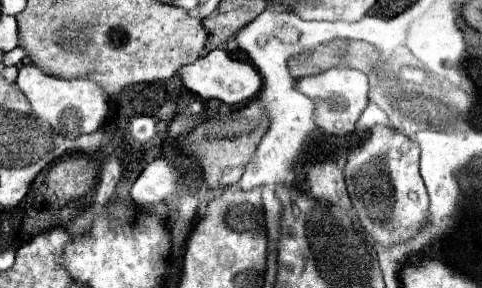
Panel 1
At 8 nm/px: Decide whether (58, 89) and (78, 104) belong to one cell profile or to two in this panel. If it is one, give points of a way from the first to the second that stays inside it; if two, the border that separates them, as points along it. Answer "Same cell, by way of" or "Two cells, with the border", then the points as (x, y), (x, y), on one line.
Same cell, by way of (69, 94)

